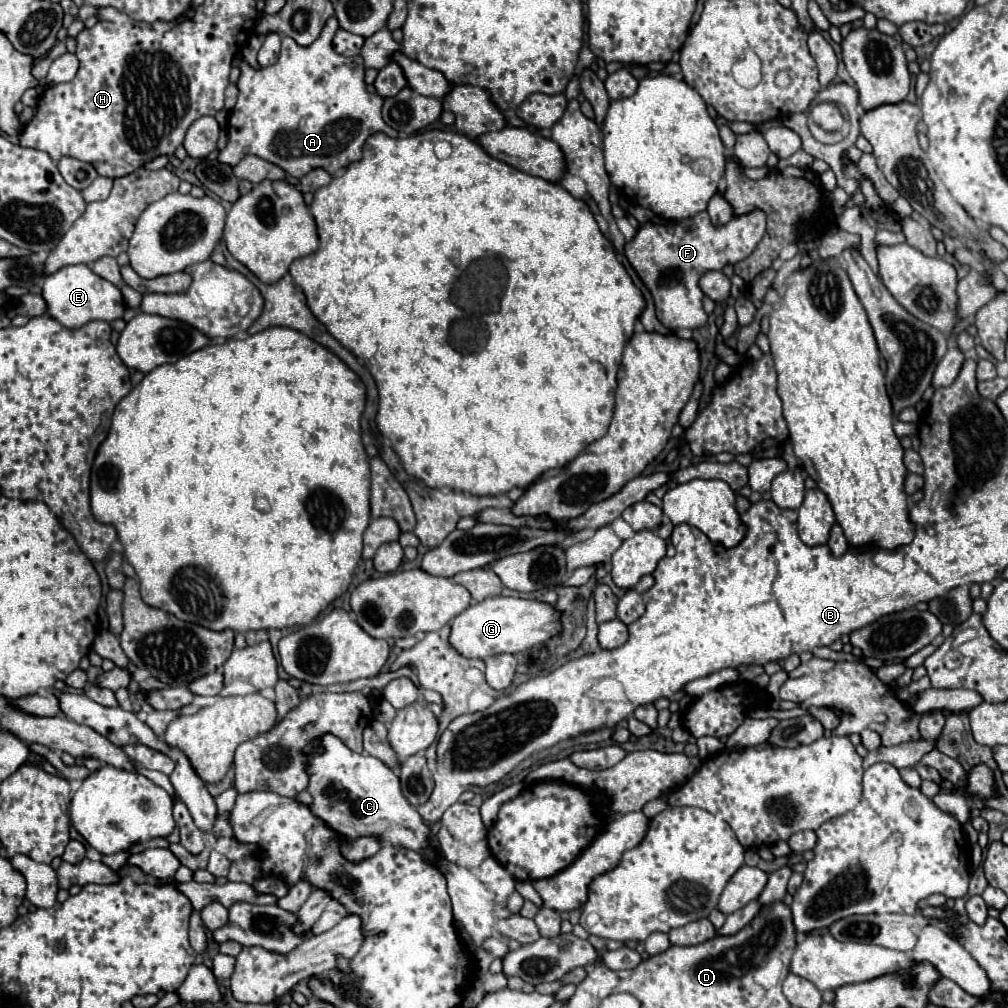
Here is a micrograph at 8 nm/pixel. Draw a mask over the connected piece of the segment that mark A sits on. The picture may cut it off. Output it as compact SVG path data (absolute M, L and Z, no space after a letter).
M331 17L319 39L307 47L299 47L295 39L285 37L283 49L275 65L255 69L247 61L239 65L241 77L237 81L239 99L233 111L229 113L227 133L229 141L227 147L219 153L219 161L235 167L245 155L257 155L269 163L279 165L293 177L303 177L315 167L323 167L327 173L335 175L337 171L345 169L347 165L361 159L363 143L373 133L385 133L389 137L397 137L397 131L391 129L383 117L381 117L381 105L383 99L377 93L369 93L363 81L363 59L361 55L355 57L343 57L333 51L331 41L335 31L339 29L339 23L335 17Z

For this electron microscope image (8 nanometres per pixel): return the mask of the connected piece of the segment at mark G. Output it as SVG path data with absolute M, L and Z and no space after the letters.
M487 597L473 607L467 607L461 615L451 621L451 645L463 657L487 659L497 653L519 653L537 643L543 643L559 633L559 611L555 605L535 601L535 599L519 599L519 597Z

